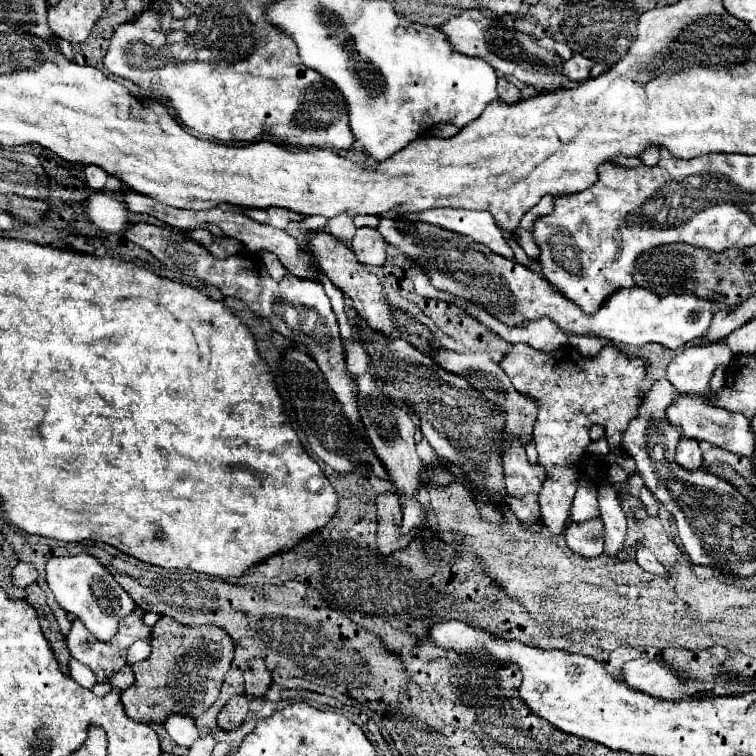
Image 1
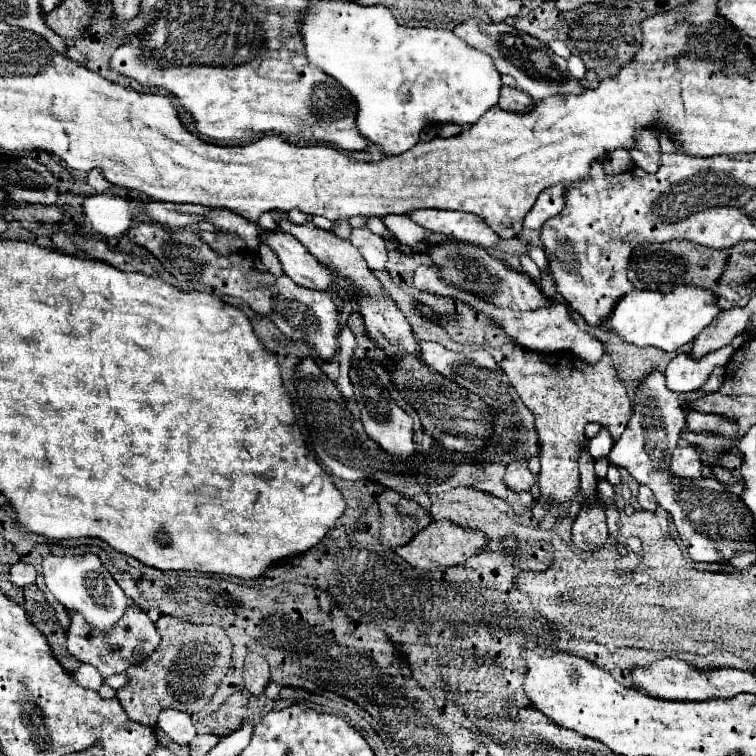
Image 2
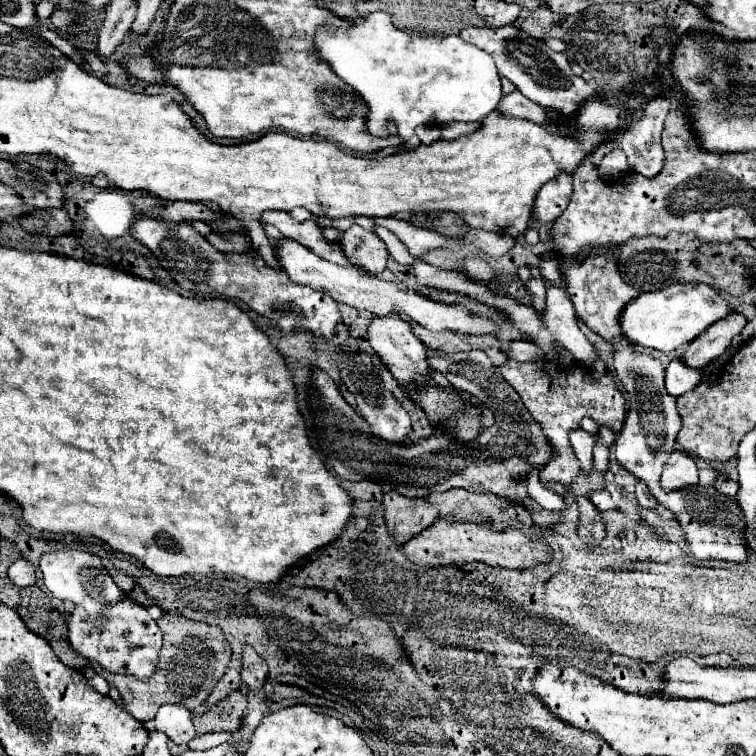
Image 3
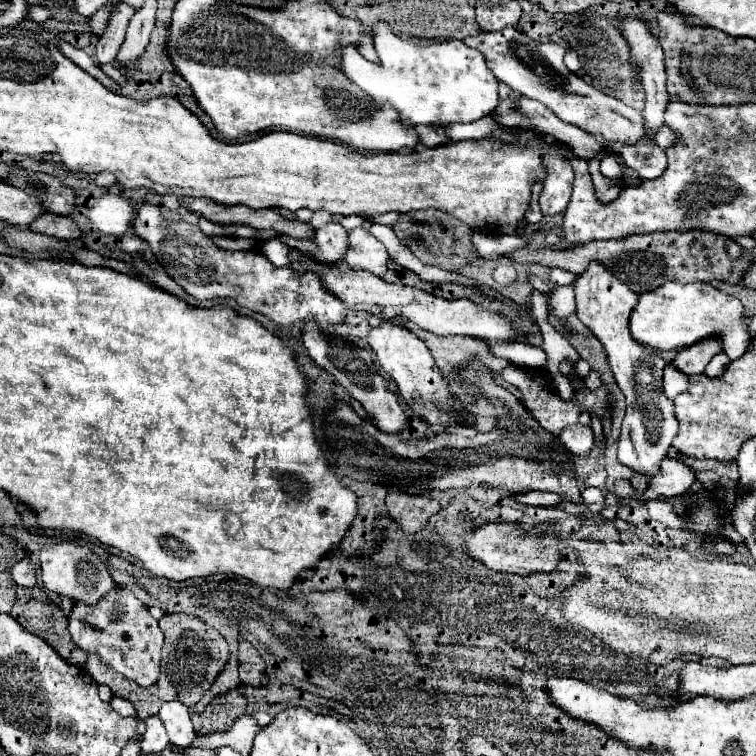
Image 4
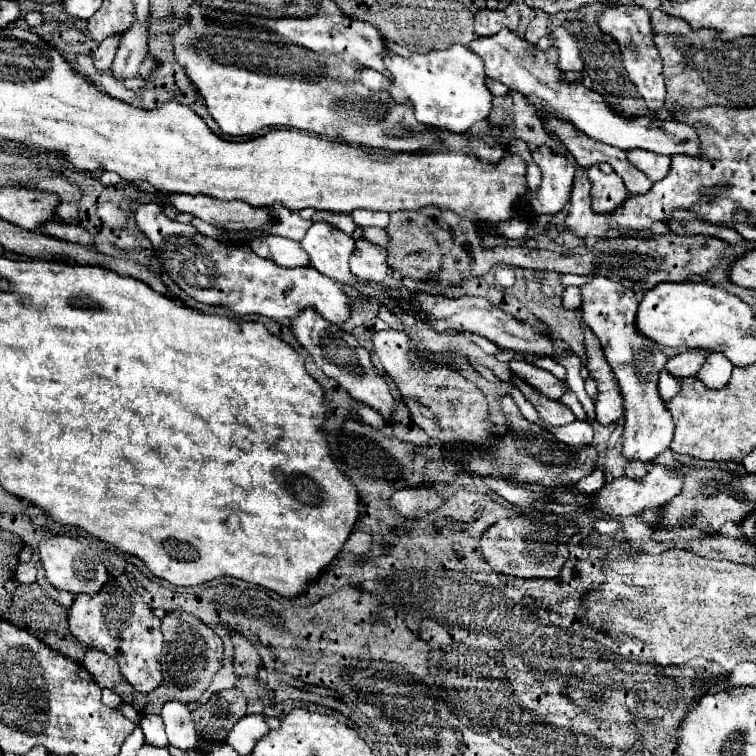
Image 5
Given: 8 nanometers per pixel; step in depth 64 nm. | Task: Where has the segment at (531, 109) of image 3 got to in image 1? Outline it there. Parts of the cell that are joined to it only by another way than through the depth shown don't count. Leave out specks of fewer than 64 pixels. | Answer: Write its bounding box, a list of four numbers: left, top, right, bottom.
[498,76,522,102]

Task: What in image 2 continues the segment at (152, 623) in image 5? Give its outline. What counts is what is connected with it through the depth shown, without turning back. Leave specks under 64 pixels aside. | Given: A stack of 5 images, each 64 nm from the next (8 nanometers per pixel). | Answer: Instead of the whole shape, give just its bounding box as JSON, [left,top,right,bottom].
[66,604,160,680]

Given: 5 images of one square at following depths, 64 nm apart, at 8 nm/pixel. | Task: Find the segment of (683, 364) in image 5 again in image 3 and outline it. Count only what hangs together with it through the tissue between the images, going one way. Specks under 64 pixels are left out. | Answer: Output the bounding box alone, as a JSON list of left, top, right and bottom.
[682,312,748,366]

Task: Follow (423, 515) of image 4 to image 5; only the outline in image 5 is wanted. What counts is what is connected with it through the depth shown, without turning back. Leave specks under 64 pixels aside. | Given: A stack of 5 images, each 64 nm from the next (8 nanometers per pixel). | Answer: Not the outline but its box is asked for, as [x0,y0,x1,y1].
[390,488,442,518]

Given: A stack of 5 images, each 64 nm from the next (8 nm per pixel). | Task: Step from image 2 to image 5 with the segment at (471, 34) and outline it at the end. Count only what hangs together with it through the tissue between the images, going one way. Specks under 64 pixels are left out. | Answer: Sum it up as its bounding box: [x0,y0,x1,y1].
[470,30,700,154]

